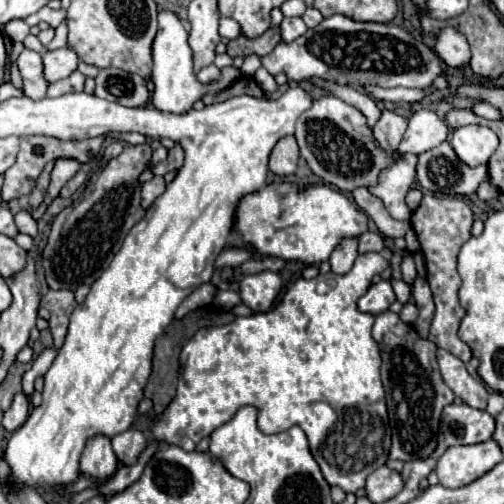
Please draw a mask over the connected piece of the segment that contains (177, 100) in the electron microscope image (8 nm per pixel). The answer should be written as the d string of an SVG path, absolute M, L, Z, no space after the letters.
M162 10L158 14L158 34L154 40L154 68L152 68L152 82L156 84L156 90L152 94L152 104L162 112L184 112L190 110L196 100L200 100L204 94L216 96L220 90L232 86L240 78L240 70L234 66L226 66L221 69L220 80L202 84L192 68L192 50L188 46L188 32L182 24L182 20L170 12Z

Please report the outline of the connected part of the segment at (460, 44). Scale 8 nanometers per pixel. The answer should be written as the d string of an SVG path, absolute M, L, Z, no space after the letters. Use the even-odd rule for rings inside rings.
M444 28L436 38L436 54L452 68L464 68L470 64L470 46L466 38L452 28Z

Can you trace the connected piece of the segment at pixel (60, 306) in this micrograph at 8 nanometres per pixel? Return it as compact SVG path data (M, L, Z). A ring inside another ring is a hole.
M48 290L42 296L42 306L50 310L50 330L54 336L54 348L60 350L66 338L66 332L68 332L70 314L76 308L74 292L72 290Z

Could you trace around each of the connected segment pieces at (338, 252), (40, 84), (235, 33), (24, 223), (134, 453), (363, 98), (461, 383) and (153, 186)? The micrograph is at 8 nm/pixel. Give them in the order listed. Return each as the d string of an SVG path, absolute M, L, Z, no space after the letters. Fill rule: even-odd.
M342 240L342 244L332 252L332 256L330 256L330 270L334 272L334 274L346 274L348 270L352 270L352 266L354 266L354 260L356 260L356 242L352 244L354 240Z
M24 50L18 58L18 68L24 80L24 94L32 100L40 100L46 96L48 90L48 80L44 78L42 72L42 56L32 50Z
M224 17L220 18L220 34L224 38L240 38L242 36L242 30L240 30L240 24L234 20L234 18Z
M20 212L14 216L16 218L16 224L18 224L18 230L22 234L28 234L28 236L36 236L36 220L28 214L28 212Z
M130 428L130 430L126 430L122 434L116 434L112 438L112 448L114 448L120 464L124 464L124 466L136 464L140 452L146 448L146 444L148 442L146 442L144 434L136 428Z
M312 80L312 84L330 90L332 94L336 94L338 98L342 98L350 106L358 108L366 116L366 120L368 120L370 126L374 126L380 120L382 112L380 112L380 108L376 106L376 102L368 94L364 94L364 92L352 88L352 86L340 86L340 84L334 84L334 82L324 82L324 80Z
M438 350L438 368L444 382L458 398L462 398L472 408L478 408L478 410L486 408L488 390L484 382L480 378L470 376L466 370L466 364L460 362L460 358L448 354L446 350Z
M154 176L152 180L142 184L142 206L148 208L162 192L166 190L166 182L162 176Z

